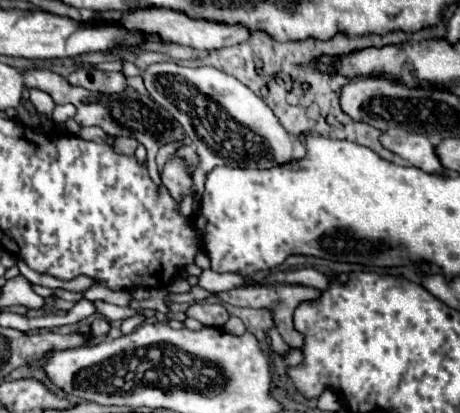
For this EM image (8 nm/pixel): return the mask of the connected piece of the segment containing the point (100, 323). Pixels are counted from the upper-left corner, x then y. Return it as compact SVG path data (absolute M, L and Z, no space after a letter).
M98 317L98 319L94 319L94 321L92 321L90 329L92 329L92 335L94 335L94 337L106 337L106 335L108 335L108 331L110 331L110 323L108 323L106 319Z

